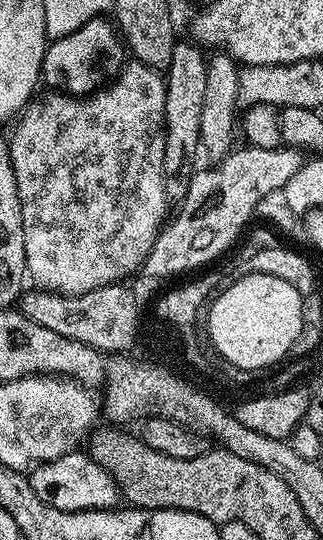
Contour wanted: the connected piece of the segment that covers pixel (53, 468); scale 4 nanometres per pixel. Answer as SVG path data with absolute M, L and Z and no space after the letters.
M75 450L47 464L36 464L29 469L28 475L32 490L36 490L36 498L40 498L40 502L49 508L83 512L119 507L120 493L112 474L96 463L89 451Z

